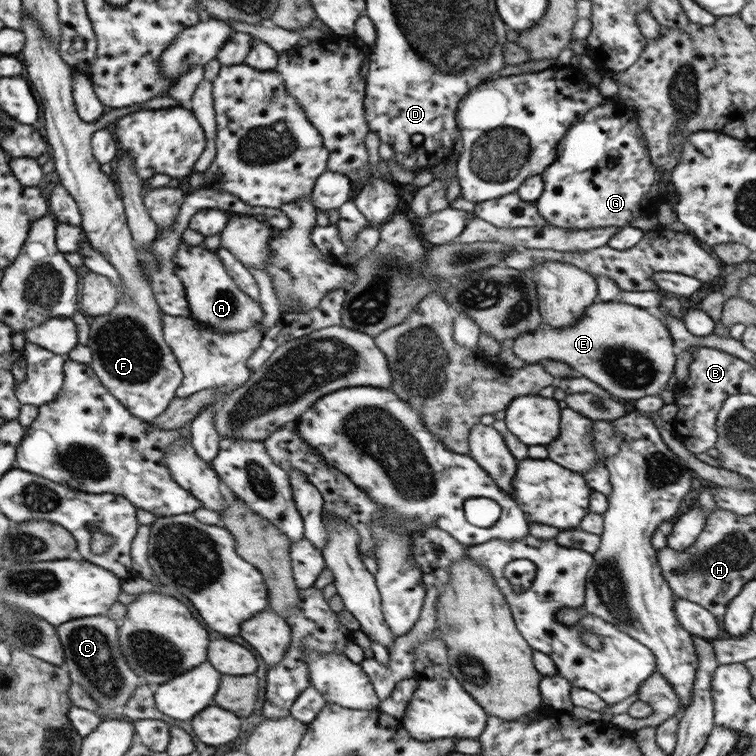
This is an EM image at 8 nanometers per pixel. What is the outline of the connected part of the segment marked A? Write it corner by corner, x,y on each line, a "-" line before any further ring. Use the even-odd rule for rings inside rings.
180,242
178,254
174,255
173,263
176,268
174,274
179,277
185,288
185,295
190,306
190,320
204,323
215,331
241,331
261,322
264,312
260,302
242,292
236,286
234,279
227,273
220,257
212,250
205,248
204,244
190,246

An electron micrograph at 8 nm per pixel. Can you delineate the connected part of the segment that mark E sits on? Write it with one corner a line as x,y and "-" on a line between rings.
600,302
586,308
584,316
565,329
555,329
548,323
540,323
530,333
523,332
513,339
513,352
525,364
559,360
571,366
575,372
589,378
607,391
611,397
635,401
643,396
658,395
665,404
674,403
678,385
674,382
677,355
669,328
664,321
652,317
649,310
623,302

